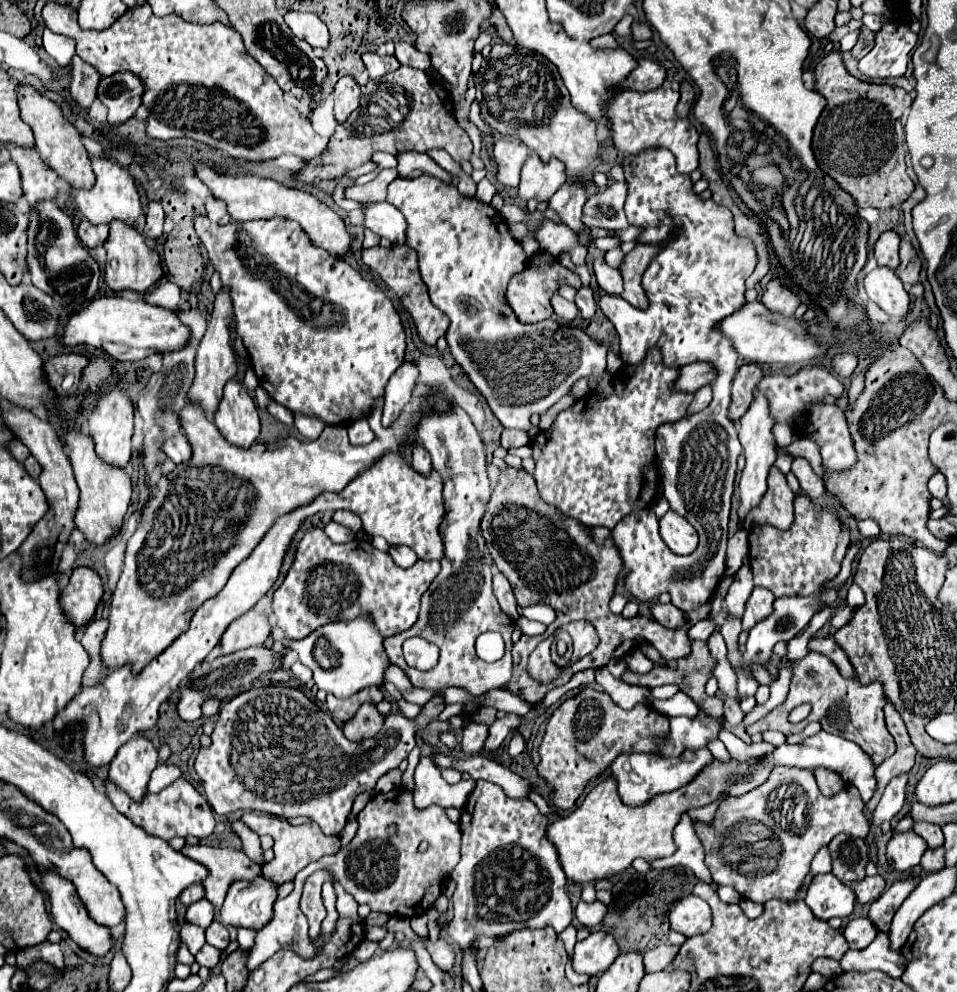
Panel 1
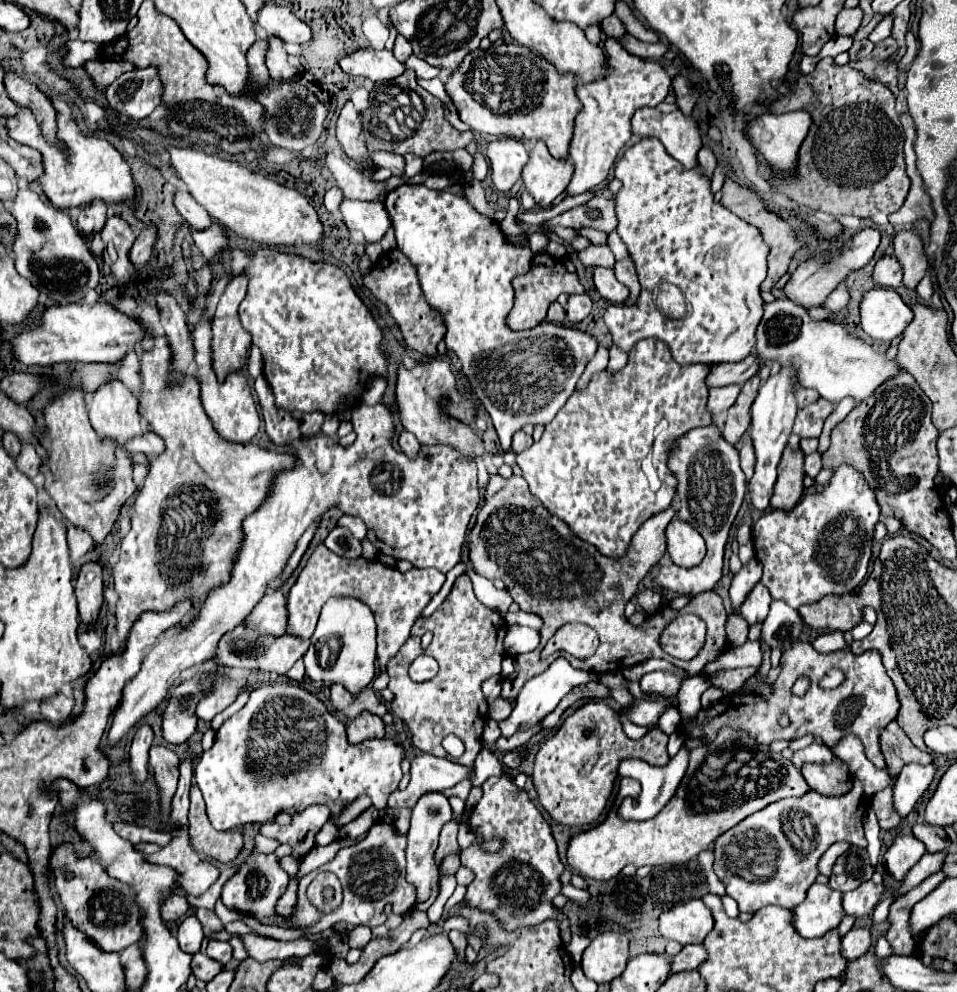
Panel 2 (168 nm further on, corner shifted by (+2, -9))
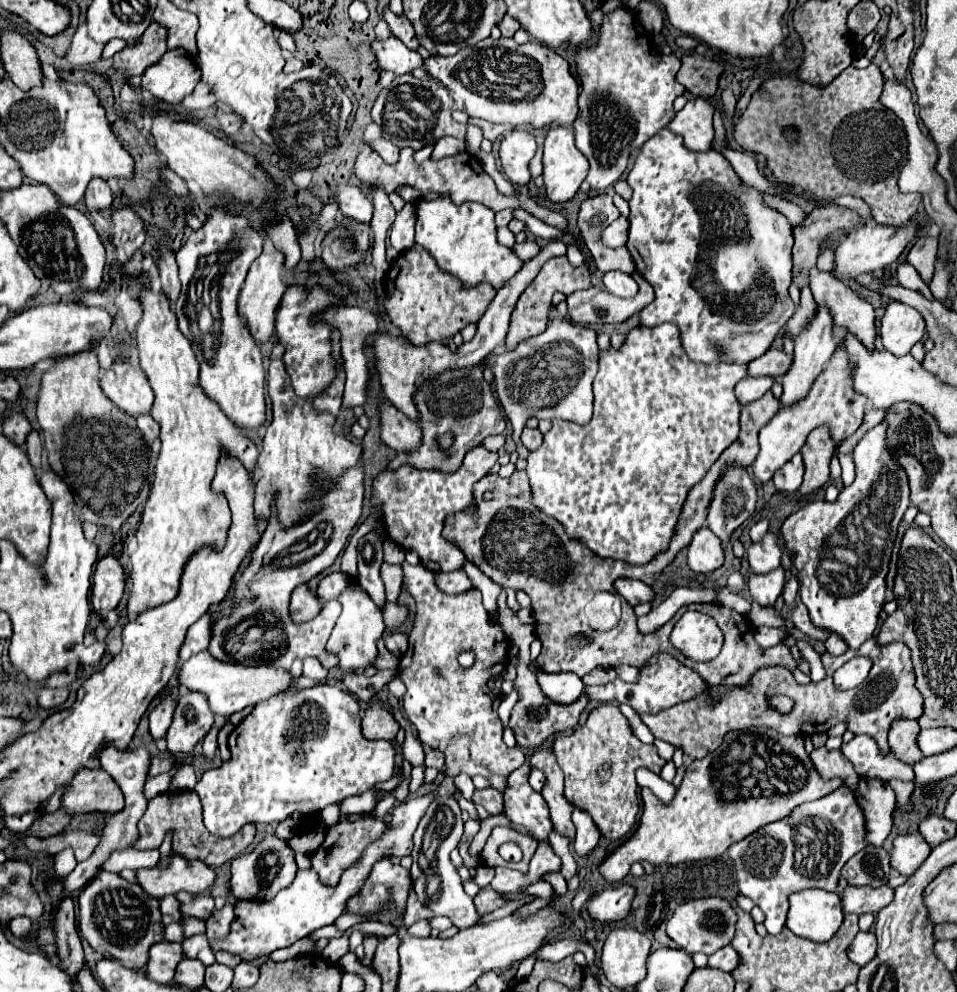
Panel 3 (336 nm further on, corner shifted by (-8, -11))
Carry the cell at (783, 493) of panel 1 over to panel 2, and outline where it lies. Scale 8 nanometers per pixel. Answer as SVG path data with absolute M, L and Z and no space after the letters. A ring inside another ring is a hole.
M785 448L777 466L777 482L773 488L771 508L789 512L803 494L803 452Z

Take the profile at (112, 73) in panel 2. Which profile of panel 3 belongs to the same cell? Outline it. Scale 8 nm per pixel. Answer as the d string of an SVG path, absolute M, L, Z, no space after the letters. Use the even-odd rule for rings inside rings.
M153 22L139 40L135 40L125 50L113 56L113 68L129 72L131 76L141 76L149 66L159 62L165 50L167 50L167 28Z

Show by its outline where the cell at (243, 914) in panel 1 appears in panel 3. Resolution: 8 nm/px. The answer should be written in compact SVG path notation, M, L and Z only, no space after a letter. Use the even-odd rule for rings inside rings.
M267 834L251 852L243 852L231 862L231 874L231 890L237 898L271 900L271 896L275 896L281 888L287 888L295 878L295 852L289 848L287 840L281 840L275 834Z

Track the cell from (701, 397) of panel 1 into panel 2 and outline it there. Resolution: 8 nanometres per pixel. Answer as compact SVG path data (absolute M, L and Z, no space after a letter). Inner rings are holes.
M735 384L709 390L709 400L707 400L709 412L715 416L715 414L719 414L719 412L727 410L727 408L735 402L735 398L737 398L739 390L741 390L741 386L735 386Z

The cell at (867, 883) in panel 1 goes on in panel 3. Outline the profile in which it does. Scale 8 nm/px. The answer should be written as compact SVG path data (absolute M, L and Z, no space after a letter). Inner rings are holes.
M847 886L841 892L841 904L843 912L853 912L853 914L877 914L881 908L885 908L893 900L893 888L891 886Z

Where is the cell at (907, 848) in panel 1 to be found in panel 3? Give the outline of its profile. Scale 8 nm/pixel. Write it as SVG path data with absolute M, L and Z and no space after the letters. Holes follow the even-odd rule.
M919 832L897 836L891 850L891 866L903 876L911 876L927 860L929 852L931 846L919 836Z

